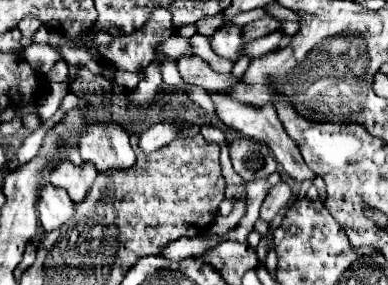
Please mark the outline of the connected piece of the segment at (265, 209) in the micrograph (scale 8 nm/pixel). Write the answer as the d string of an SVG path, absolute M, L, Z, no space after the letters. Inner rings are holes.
M282 179L278 185L274 185L270 189L270 193L266 195L264 203L262 203L262 209L260 209L260 217L266 219L268 223L272 223L272 219L282 213L286 207L290 205L290 199L288 199L288 183Z

